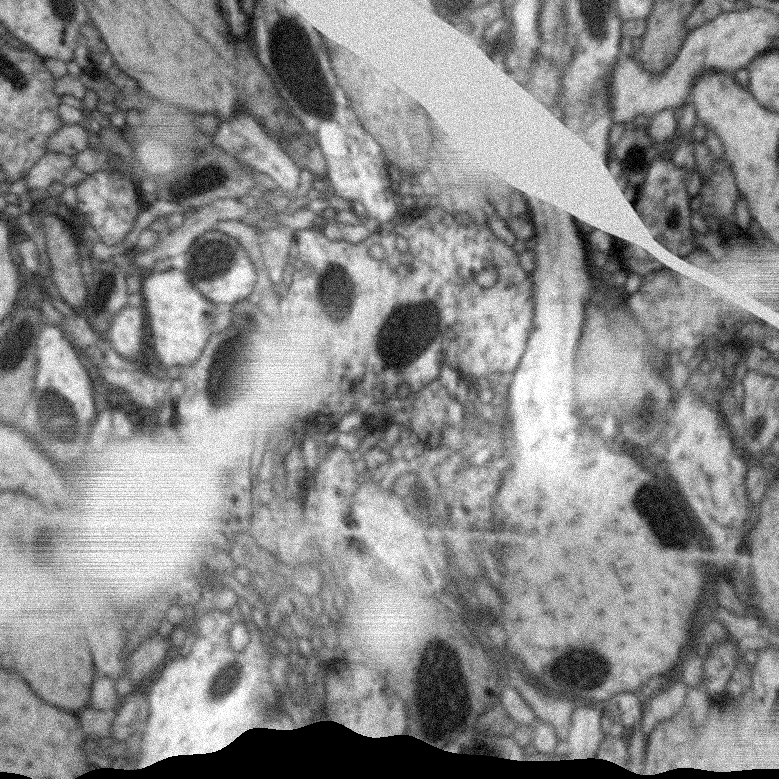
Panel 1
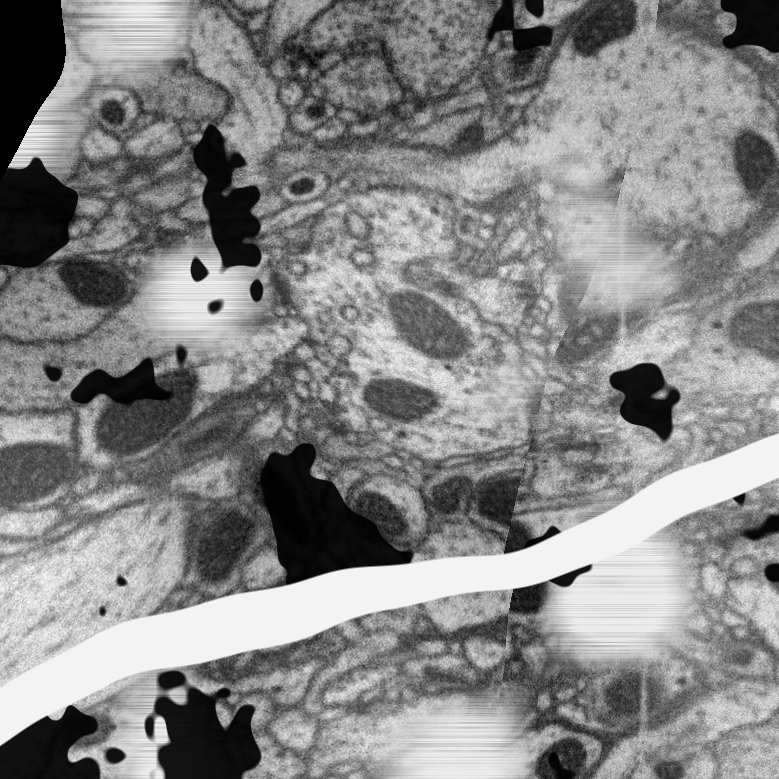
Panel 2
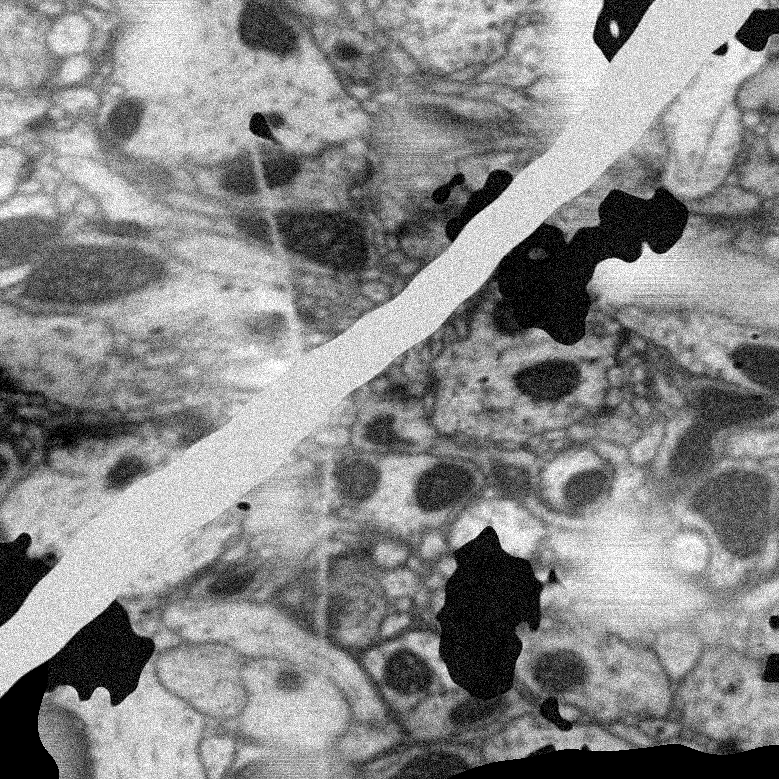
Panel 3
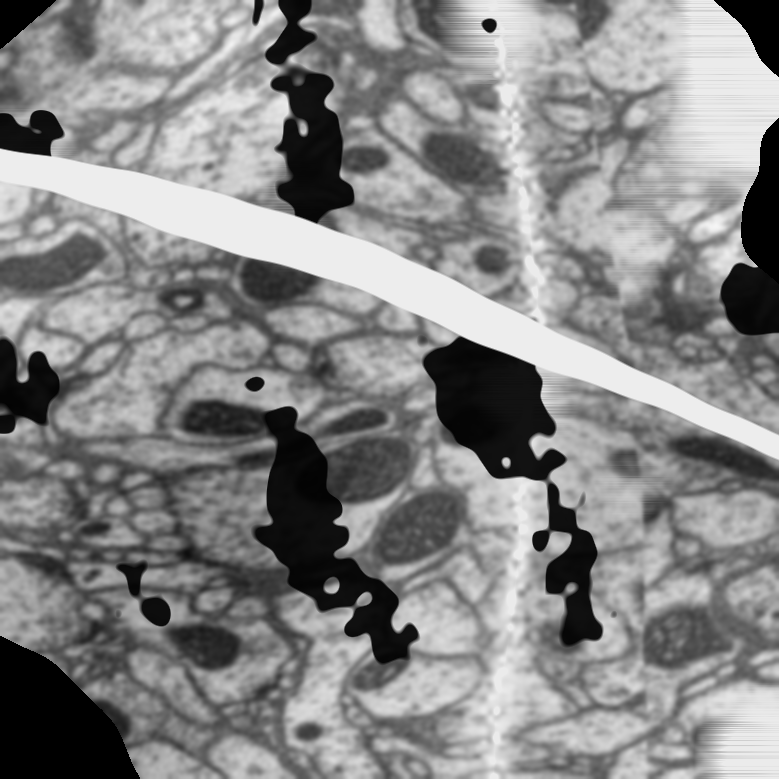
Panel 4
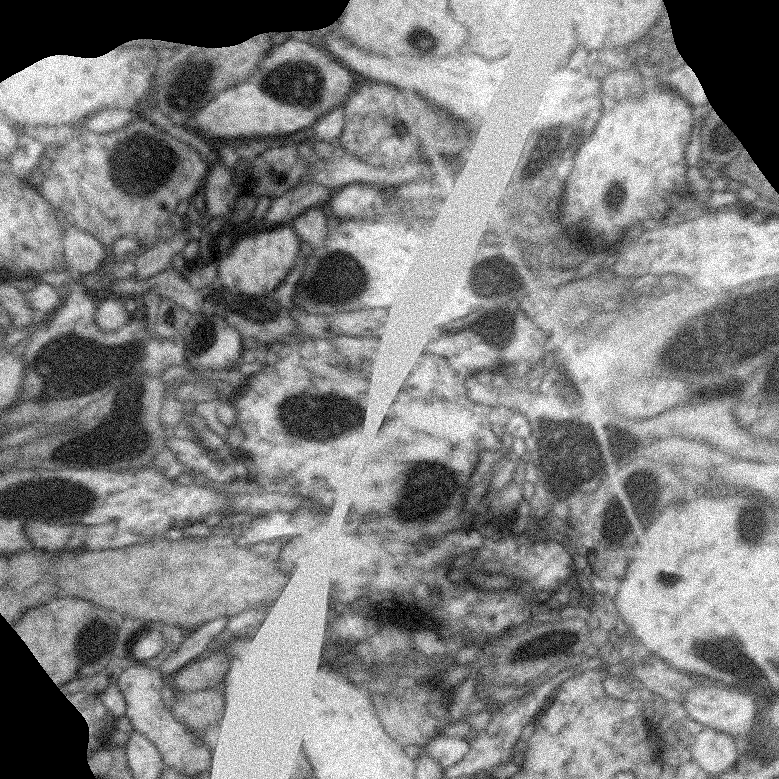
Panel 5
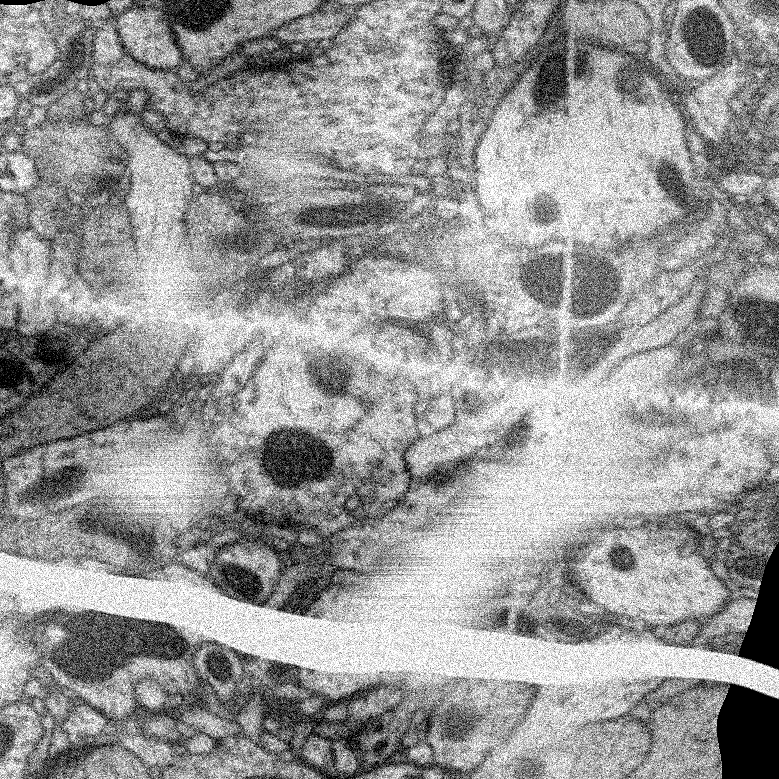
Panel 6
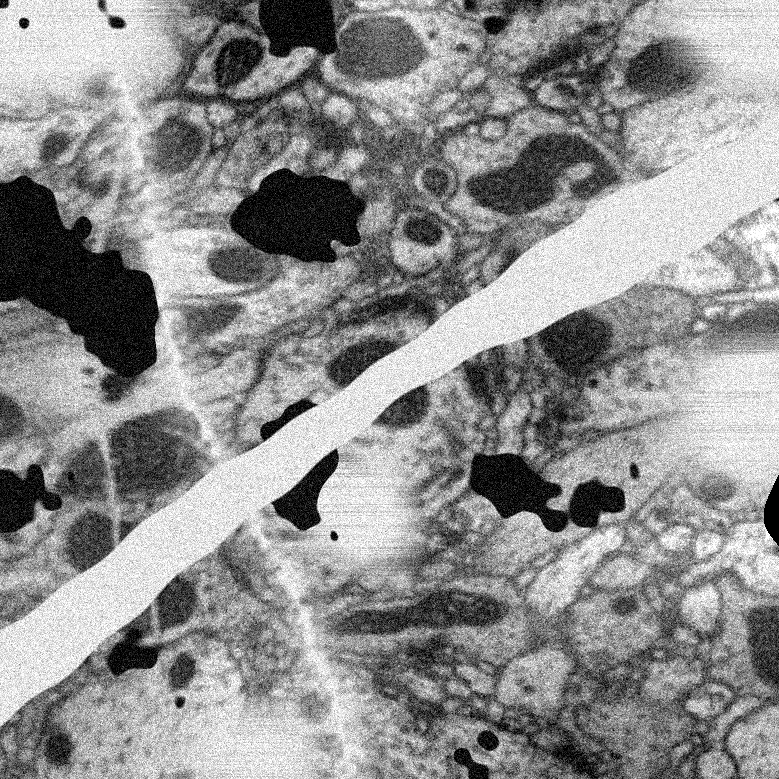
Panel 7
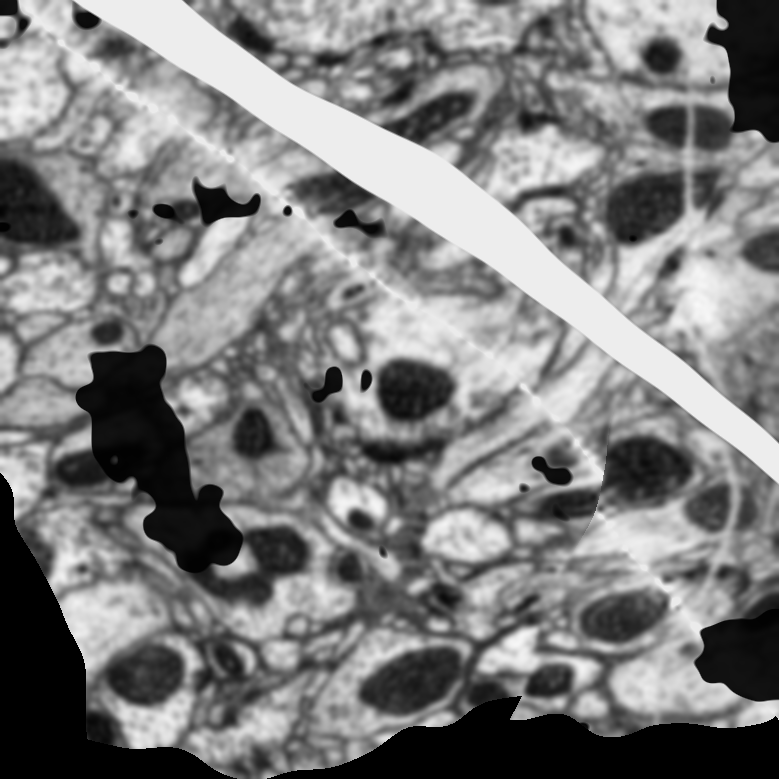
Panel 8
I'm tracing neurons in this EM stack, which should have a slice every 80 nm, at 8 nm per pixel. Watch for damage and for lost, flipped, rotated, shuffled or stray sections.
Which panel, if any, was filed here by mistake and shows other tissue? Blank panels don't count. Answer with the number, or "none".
4

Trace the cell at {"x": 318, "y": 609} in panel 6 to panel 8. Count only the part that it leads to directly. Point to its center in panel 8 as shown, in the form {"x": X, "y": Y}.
{"x": 464, "y": 536}

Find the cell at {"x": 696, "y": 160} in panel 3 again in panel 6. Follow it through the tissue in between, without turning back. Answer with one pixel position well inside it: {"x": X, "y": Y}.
{"x": 160, "y": 185}

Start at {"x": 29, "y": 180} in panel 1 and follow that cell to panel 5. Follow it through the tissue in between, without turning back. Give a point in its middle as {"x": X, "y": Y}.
{"x": 80, "y": 253}

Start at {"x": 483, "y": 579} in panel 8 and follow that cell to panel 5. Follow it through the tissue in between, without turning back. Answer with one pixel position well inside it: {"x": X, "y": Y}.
{"x": 287, "y": 206}

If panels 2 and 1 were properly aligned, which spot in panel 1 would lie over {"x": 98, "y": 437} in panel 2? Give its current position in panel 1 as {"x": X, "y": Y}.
{"x": 286, "y": 23}

